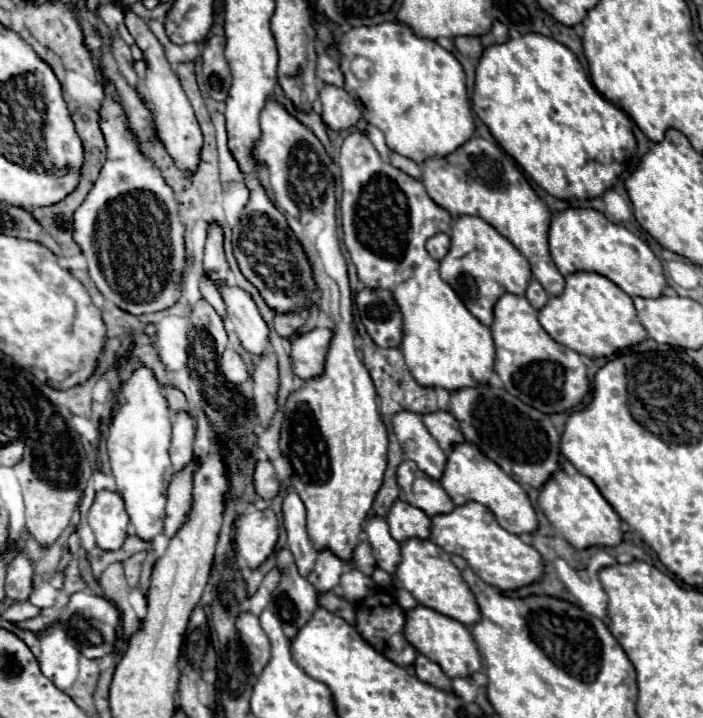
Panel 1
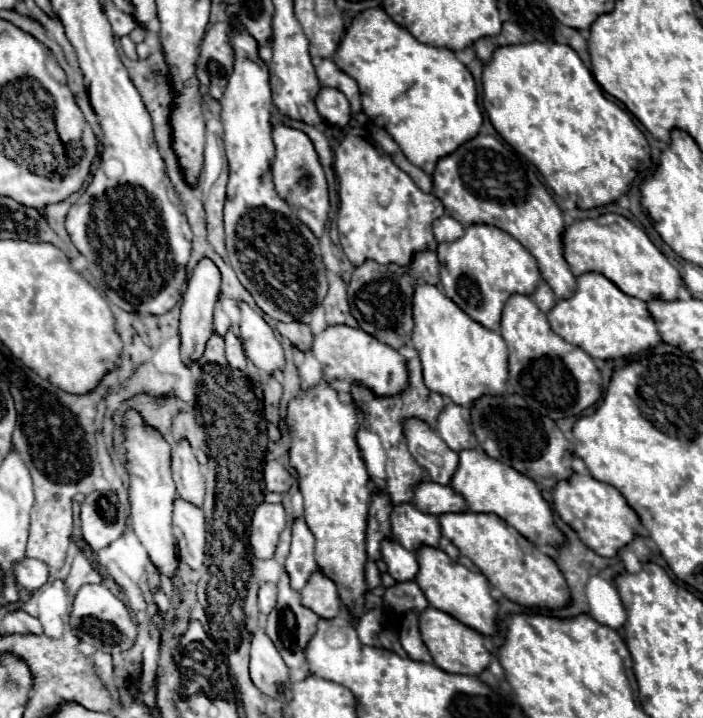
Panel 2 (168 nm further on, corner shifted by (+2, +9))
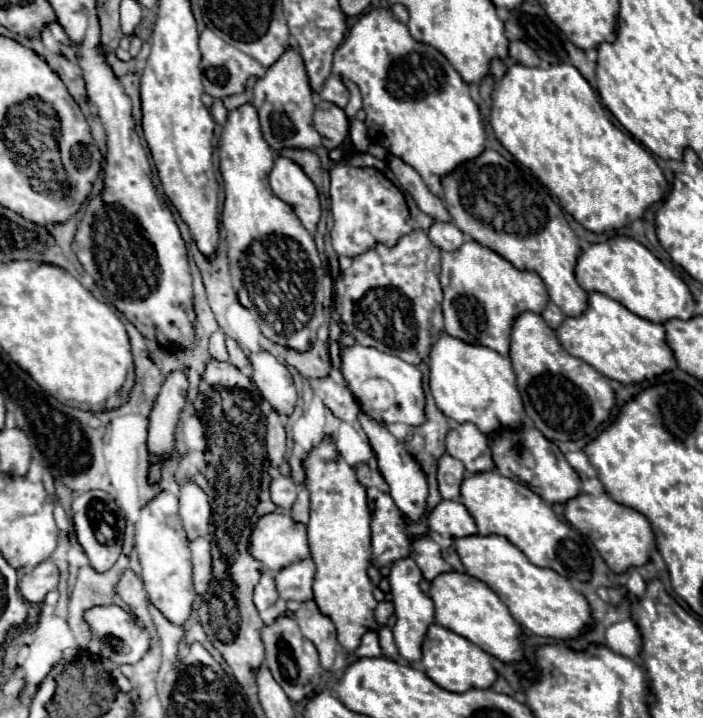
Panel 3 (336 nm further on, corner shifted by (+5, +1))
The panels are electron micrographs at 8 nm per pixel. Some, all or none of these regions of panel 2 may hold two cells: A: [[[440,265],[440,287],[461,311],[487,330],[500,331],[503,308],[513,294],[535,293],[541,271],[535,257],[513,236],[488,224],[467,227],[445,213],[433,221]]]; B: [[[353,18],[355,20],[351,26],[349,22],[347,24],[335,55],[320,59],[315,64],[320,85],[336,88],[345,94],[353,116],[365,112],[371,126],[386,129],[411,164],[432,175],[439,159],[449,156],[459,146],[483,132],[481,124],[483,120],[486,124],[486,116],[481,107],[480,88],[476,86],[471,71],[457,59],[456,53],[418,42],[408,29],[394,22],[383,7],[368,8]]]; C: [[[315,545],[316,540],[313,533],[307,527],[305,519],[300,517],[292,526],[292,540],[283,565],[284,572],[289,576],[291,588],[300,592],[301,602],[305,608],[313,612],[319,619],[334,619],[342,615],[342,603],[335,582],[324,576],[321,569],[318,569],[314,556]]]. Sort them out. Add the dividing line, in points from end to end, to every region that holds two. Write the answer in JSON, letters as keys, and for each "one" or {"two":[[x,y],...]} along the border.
{"A":{"two":[[466,227],[464,232],[456,239],[437,245]]},"B":{"two":[[332,58],[332,61],[357,84],[362,110]]},"C":{"two":[[317,568],[308,580],[300,591]]}}

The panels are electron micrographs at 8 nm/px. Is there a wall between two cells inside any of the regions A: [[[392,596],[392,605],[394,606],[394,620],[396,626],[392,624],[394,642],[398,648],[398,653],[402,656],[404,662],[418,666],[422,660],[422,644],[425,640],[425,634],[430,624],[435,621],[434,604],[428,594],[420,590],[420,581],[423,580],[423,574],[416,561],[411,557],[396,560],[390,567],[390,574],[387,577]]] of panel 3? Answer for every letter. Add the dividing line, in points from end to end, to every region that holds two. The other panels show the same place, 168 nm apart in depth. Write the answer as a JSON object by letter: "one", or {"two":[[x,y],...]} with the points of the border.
{"A":"one"}

